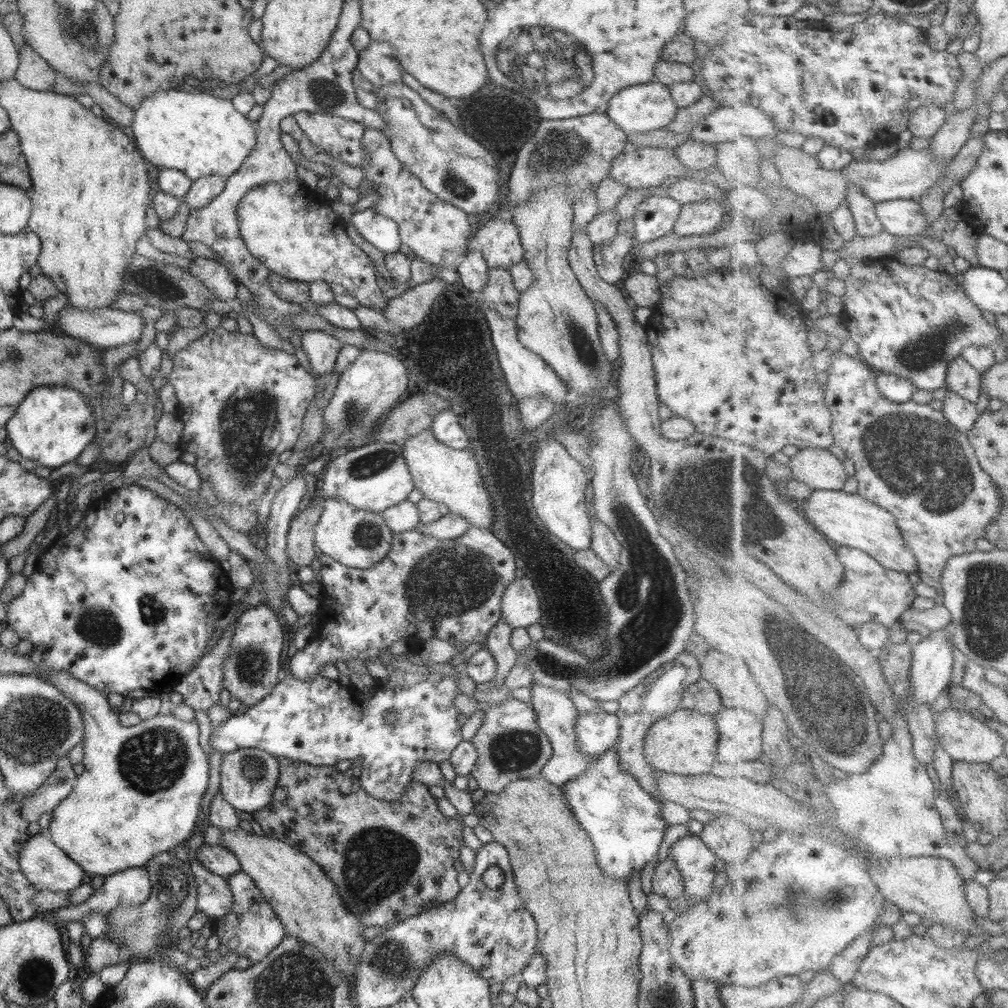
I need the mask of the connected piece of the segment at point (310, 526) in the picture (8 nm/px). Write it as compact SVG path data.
M318 495L318 499L312 505L308 505L302 513L298 513L290 524L286 553L298 568L310 567L314 559L318 558L313 532L323 512L322 499Z

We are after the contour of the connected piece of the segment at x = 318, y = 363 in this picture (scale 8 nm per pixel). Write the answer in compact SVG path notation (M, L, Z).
M313 330L301 332L302 348L316 374L333 374L343 342L331 334Z

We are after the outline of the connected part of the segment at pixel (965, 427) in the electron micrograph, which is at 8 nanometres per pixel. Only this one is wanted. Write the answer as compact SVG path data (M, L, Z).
M952 389L947 391L944 401L943 411L961 431L969 433L976 427L982 415L976 402L965 399Z

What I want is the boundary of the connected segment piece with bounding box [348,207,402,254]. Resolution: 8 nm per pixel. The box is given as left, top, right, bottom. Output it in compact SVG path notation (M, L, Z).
M374 207L356 211L348 219L370 244L384 254L392 254L400 250L402 242L398 225L392 219L378 213Z

